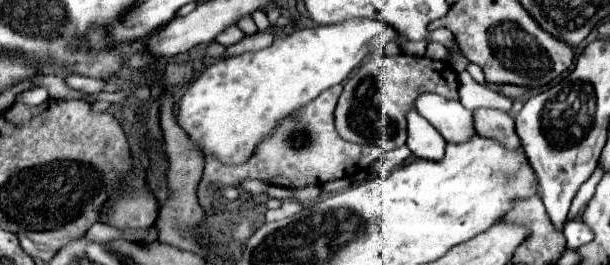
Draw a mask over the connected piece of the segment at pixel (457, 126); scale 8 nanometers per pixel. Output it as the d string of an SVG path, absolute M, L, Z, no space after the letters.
M424 94L416 100L416 110L444 136L446 142L462 144L476 136L474 116L460 102L444 100L436 94Z

